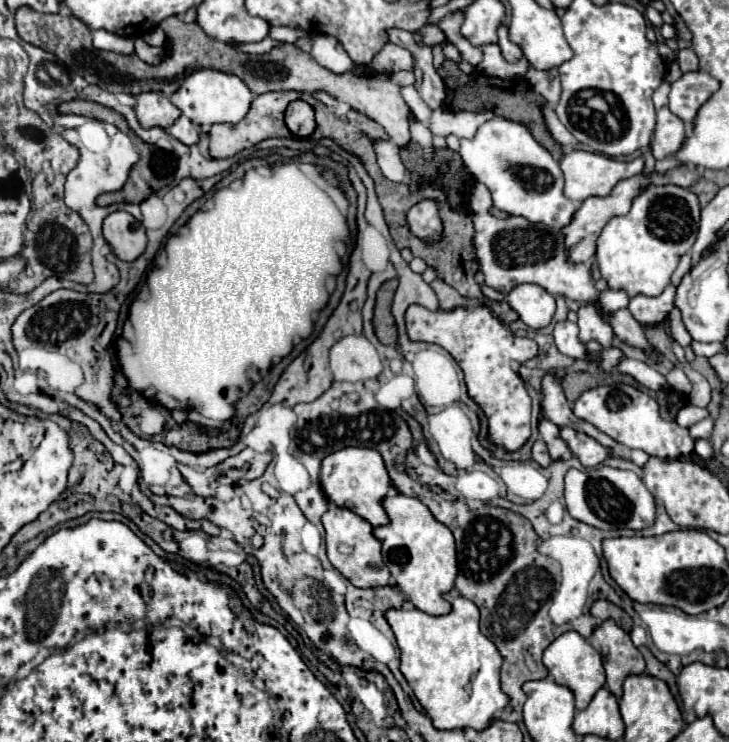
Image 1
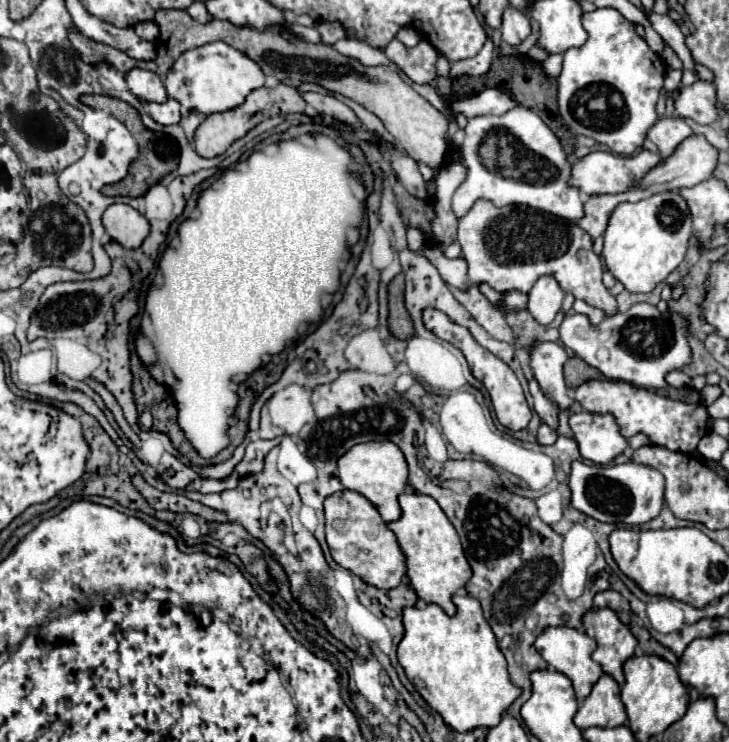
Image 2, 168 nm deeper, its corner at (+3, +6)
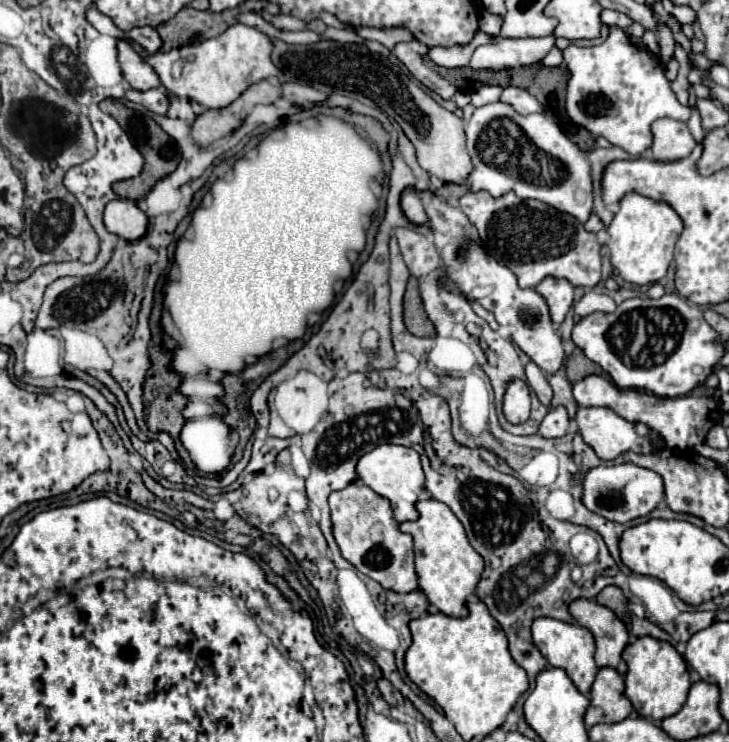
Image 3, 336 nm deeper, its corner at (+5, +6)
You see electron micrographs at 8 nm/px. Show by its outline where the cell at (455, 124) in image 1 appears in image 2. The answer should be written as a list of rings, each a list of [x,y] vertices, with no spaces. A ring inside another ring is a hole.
[[[488,88],[472,98],[452,102],[452,112],[474,118],[476,114],[504,114],[514,106],[518,106],[518,102],[508,92],[500,88]]]

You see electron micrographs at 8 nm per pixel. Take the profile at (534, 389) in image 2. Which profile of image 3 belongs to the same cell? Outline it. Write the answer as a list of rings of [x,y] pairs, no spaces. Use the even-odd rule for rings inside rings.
[[[528,362],[528,366],[526,366],[526,378],[528,378],[530,388],[536,392],[538,400],[544,406],[550,406],[550,402],[552,402],[552,388],[550,388],[544,372],[534,362]]]

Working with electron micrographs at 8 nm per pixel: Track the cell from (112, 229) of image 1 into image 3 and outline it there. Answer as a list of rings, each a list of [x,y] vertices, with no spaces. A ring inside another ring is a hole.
[[[116,198],[106,204],[104,226],[108,232],[132,242],[146,234],[148,218],[134,202]]]

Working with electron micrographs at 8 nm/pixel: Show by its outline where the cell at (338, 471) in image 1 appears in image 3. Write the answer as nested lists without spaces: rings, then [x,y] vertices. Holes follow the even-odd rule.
[[[396,444],[376,446],[372,452],[364,454],[364,458],[358,460],[356,474],[362,484],[372,488],[382,498],[390,500],[396,522],[406,522],[406,520],[418,518],[414,504],[418,500],[418,494],[424,490],[424,472],[420,466],[420,456],[412,448],[396,446]]]

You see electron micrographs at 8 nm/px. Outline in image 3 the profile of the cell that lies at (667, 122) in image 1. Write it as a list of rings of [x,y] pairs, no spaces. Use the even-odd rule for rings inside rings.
[[[660,118],[652,124],[652,152],[654,160],[680,160],[694,150],[696,140],[692,138],[684,122],[672,118]]]

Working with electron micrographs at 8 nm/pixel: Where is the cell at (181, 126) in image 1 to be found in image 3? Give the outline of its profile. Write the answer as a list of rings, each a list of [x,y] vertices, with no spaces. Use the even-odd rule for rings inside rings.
[[[154,88],[154,90],[146,90],[146,92],[138,92],[138,90],[128,90],[126,98],[130,102],[142,104],[144,108],[148,108],[154,114],[166,114],[170,108],[170,100],[164,92],[164,88]]]

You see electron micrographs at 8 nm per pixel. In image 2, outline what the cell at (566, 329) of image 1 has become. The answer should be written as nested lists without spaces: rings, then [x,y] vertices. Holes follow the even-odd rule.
[[[638,302],[626,312],[606,316],[600,324],[590,324],[584,314],[570,314],[560,326],[560,340],[586,364],[598,368],[610,380],[622,380],[646,390],[666,388],[666,374],[692,362],[688,344],[690,322],[672,310],[658,312],[656,306]]]

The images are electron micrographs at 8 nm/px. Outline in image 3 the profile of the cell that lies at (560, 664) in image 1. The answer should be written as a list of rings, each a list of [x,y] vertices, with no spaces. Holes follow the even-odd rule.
[[[538,618],[532,624],[532,638],[534,644],[538,646],[538,650],[542,652],[542,656],[554,666],[554,668],[562,668],[566,670],[566,674],[570,676],[570,680],[574,682],[574,686],[582,692],[588,694],[592,688],[592,682],[598,674],[598,666],[594,662],[594,638],[592,634],[576,624],[566,624],[554,618]]]

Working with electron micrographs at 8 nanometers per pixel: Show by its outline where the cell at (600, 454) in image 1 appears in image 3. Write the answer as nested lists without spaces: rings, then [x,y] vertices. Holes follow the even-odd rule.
[[[578,408],[574,420],[582,440],[600,460],[614,460],[628,450],[636,454],[654,452],[652,444],[636,434],[634,424],[626,422],[610,408]]]

